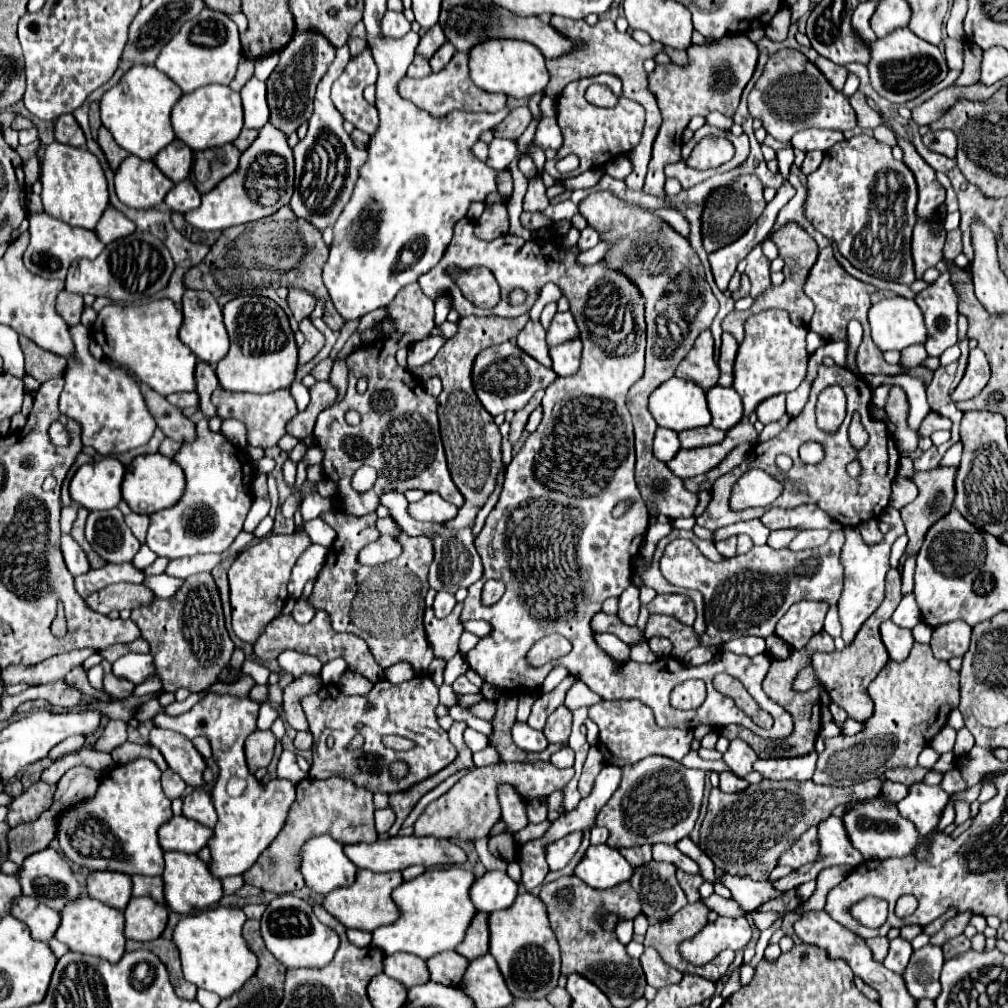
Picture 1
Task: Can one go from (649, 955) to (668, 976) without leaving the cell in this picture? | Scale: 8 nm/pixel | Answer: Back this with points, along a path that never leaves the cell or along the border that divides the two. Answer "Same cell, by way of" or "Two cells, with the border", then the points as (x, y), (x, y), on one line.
Same cell, by way of (657, 967)

